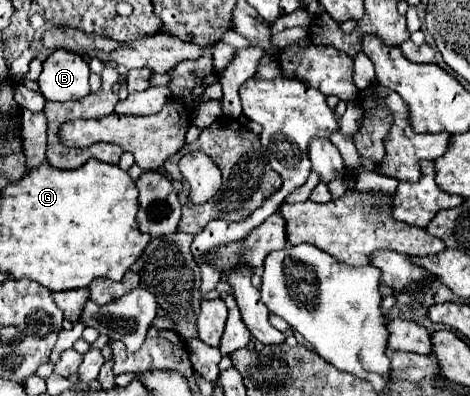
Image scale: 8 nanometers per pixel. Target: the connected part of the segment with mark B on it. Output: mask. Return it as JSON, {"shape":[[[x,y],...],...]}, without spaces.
{"shape":[[[55,49],[39,75],[39,89],[47,101],[77,101],[89,93],[89,63],[67,49]]]}

